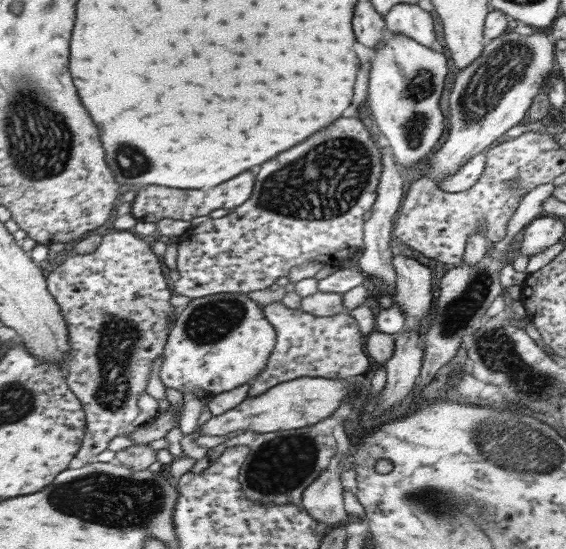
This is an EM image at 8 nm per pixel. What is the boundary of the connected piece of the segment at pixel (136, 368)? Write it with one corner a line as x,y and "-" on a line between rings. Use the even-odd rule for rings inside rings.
114,231
103,236
103,241
100,246
90,254
76,255
54,269
47,278
47,283
51,293
55,295
56,301
63,308
64,318
67,319
68,328
70,330
71,352
67,354
66,375
67,382
71,389
75,391
76,396
83,402
84,410
87,411
87,433
83,438
83,445
80,447
79,453
76,457
80,460
94,462
96,456
100,452
104,452
108,448
108,444
116,438
116,436
125,436
133,428
134,421
140,414
140,407
138,406
139,396
146,390
146,384
150,382
150,374
152,374
152,366
158,357
162,357
170,337
170,330
172,330
171,316
176,314
179,316
179,310
170,306
170,298
172,298
172,290
166,282
164,270
162,270
162,262
160,258
154,254
154,250
150,248
148,239
137,235
132,231

